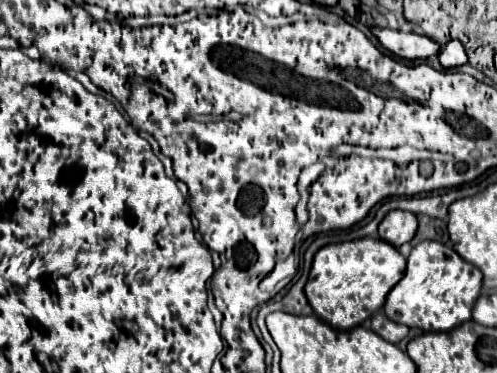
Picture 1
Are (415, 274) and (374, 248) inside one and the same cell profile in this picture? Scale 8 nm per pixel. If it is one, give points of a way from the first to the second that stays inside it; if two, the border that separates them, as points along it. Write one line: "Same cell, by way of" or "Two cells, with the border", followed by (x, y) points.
Two cells, with the border (383, 308), (387, 294), (405, 275), (406, 259)

